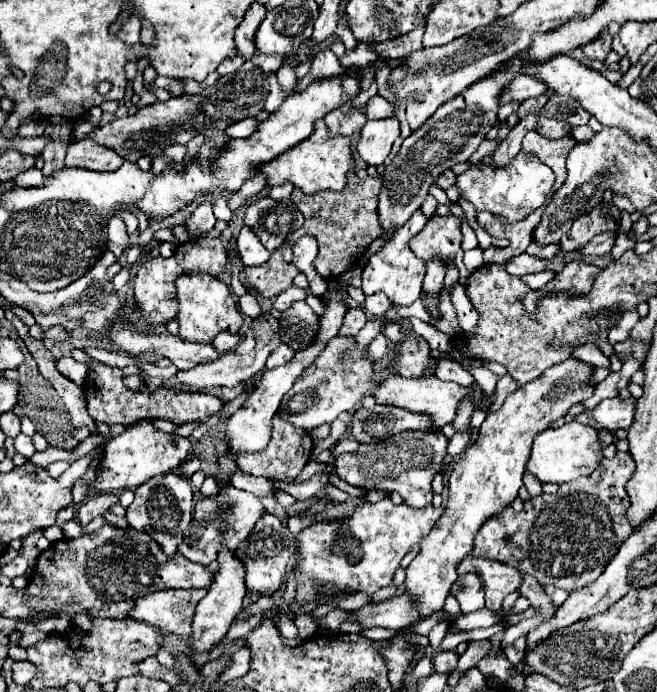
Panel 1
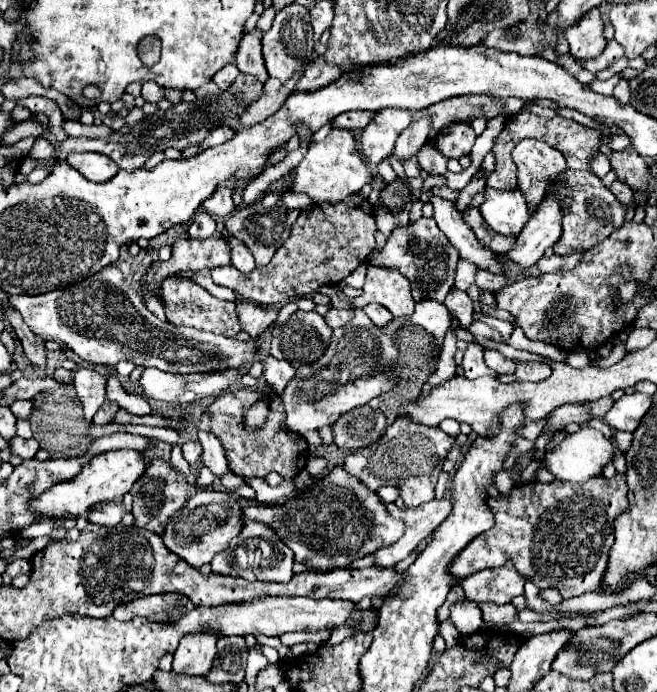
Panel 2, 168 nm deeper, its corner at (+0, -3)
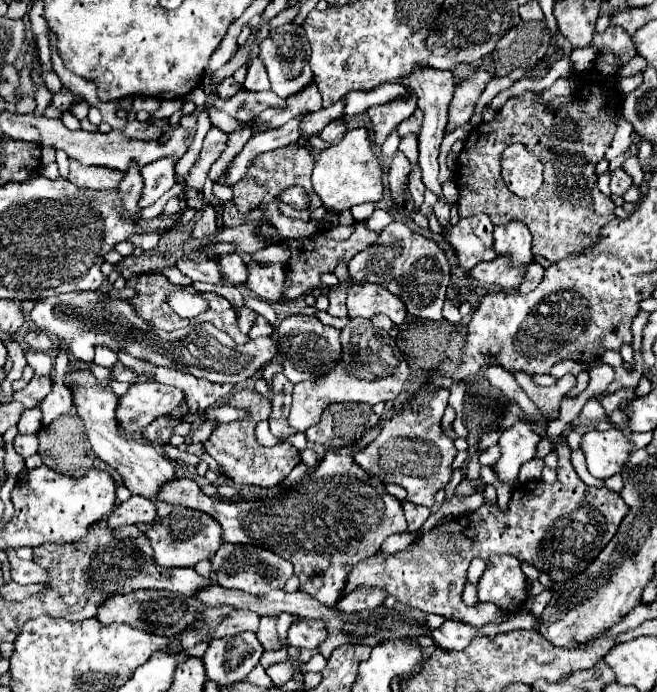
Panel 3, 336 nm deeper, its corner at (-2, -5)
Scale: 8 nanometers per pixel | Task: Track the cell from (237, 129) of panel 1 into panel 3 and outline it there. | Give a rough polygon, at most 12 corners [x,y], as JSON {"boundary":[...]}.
{"boundary":[[170,159],[144,167],[140,207],[152,205],[174,181]]}

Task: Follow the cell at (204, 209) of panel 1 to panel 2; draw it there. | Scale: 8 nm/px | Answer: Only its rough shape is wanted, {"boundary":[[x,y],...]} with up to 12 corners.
{"boundary":[[218,189],[206,201],[206,213],[230,215],[232,189]]}

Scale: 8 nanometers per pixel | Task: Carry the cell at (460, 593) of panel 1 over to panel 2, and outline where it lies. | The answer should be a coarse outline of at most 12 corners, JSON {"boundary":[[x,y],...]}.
{"boundary":[[464,599],[450,605],[450,619],[462,635],[482,627],[478,603]]}

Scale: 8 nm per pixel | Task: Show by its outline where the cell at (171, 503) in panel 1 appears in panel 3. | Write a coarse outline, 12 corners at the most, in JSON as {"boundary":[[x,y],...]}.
{"boundary":[[88,369],[70,371],[94,455],[132,495],[152,499],[176,477],[152,445],[118,433],[118,397]]}

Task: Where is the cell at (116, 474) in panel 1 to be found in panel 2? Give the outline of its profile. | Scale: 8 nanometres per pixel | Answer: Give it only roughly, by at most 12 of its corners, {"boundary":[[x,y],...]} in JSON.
{"boundary":[[136,449],[102,453],[72,481],[44,491],[40,515],[80,517],[120,501],[150,459]]}

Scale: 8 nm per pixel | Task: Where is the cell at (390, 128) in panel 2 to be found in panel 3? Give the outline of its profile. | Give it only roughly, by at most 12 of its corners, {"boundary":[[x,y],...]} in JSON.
{"boundary":[[412,93],[382,107],[370,107],[378,145],[392,129],[414,113],[418,97]]}

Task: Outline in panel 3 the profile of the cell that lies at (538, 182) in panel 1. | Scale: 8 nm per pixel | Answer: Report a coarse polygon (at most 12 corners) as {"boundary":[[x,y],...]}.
{"boundary":[[522,223],[494,227],[494,251],[512,265],[532,257],[532,235]]}

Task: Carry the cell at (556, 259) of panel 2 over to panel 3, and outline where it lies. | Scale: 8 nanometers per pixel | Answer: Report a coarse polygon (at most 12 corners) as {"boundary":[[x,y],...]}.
{"boundary":[[538,263],[526,267],[526,279],[518,285],[518,293],[532,291],[544,275]]}

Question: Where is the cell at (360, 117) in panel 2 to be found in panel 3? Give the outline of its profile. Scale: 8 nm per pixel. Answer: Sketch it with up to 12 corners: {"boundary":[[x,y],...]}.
{"boundary":[[342,119],[328,123],[318,137],[330,145],[346,133]]}

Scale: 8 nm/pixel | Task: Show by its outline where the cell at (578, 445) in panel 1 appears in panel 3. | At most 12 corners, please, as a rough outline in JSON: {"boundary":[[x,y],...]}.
{"boundary":[[620,429],[582,435],[590,475],[608,479],[632,443]]}

